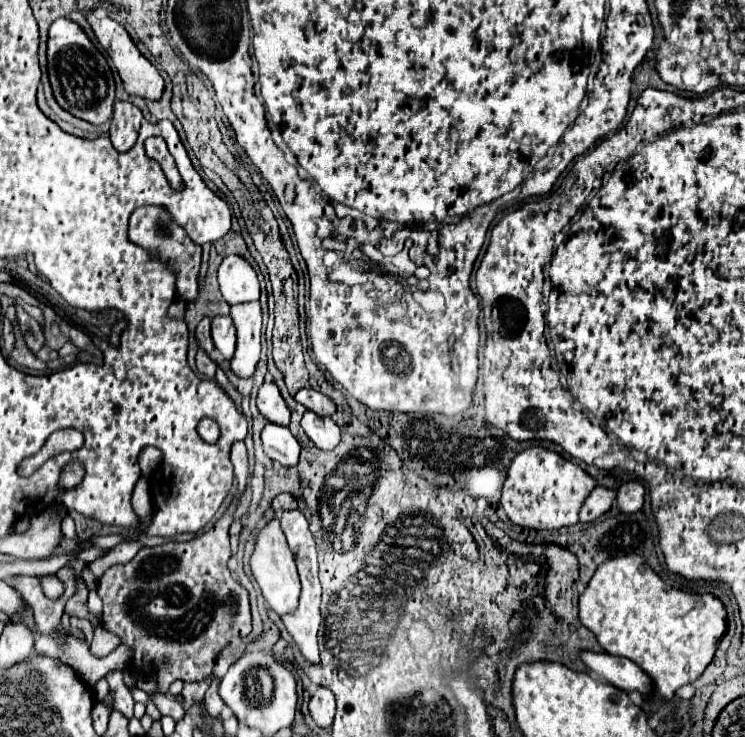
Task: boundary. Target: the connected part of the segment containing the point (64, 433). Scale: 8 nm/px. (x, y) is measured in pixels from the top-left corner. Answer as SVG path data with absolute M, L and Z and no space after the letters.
M73 428L57 430L57 432L53 432L53 434L45 440L43 448L41 448L37 454L25 458L25 460L17 466L17 474L19 474L19 476L29 476L29 474L33 472L31 466L41 466L45 460L49 460L51 456L55 456L55 454L59 454L59 452L75 452L75 450L81 448L81 444L83 444L83 434L81 434L79 430L73 430Z

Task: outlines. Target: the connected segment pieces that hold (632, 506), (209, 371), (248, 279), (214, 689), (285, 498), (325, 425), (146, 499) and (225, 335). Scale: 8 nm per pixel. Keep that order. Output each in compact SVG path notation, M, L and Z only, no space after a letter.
M637 480L625 482L617 492L617 506L621 512L639 512L645 504L645 486Z
M197 350L197 370L201 372L201 374L205 374L205 376L209 376L209 378L213 378L215 376L215 370L217 370L217 364L207 356L207 352L205 350Z
M225 256L219 266L219 290L229 306L259 300L257 272L241 256Z
M213 678L211 680L211 686L207 690L207 696L203 700L203 706L209 716L219 716L221 714L221 708L224 706L224 702L221 700L221 696L219 696L219 678Z
M279 494L273 498L271 508L275 510L275 514L281 514L283 510L295 510L297 508L297 500L291 494Z
M307 410L301 420L301 426L309 436L309 440L321 450L333 450L339 444L341 432L339 426L333 422L333 418L323 418Z
M139 478L131 502L133 502L135 514L149 514L149 512L153 512L153 502L151 502L151 492L149 492L147 478Z
M215 316L211 320L211 338L215 348L223 354L223 358L231 360L235 352L235 326L231 316Z

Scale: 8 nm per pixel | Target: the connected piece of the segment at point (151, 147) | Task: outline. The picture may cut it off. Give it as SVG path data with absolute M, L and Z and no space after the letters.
M147 138L145 140L145 152L149 158L157 160L159 166L175 166L175 160L169 154L167 144L161 138Z

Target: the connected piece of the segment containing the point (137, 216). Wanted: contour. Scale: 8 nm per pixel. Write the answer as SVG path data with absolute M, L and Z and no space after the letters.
M155 206L137 208L129 218L129 240L143 250L147 250L153 258L161 260L177 278L177 296L183 300L193 300L197 296L197 276L199 276L199 264L201 264L201 246L193 244L187 236L187 232L175 224L169 212Z

